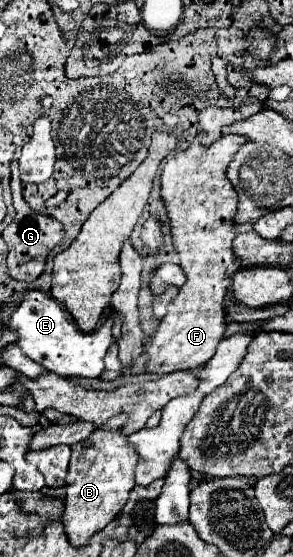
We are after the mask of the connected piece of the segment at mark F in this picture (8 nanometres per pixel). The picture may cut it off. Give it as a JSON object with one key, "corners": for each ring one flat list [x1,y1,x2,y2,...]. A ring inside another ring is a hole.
{"corners":[[239,135,219,137,209,147,203,147,199,141,193,141,185,151,179,151,175,157,171,157,163,167,161,199,169,215,173,245,179,253,179,265,187,281,179,289,177,297,169,303,169,311,161,319,155,335,147,337,147,343,143,347,143,353,149,357,147,373,173,373,173,371,183,371,183,369,197,369,215,355,215,349,225,335,227,323,225,323,225,303,223,301,231,285,233,273,237,273,241,267,241,263,235,259,233,249,231,249,231,241,235,237,233,215,237,211,237,193,231,181,225,177,225,169,243,143,245,139]]}

